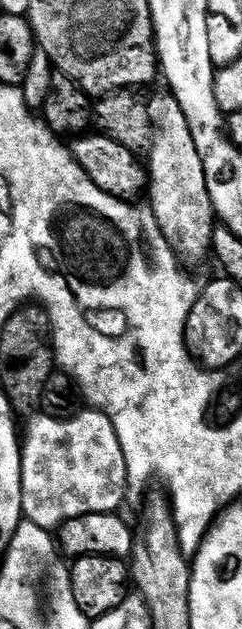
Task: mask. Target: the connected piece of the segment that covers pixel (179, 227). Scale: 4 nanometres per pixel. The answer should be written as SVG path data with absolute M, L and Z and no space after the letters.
M164 95L148 99L146 103L153 125L152 144L148 151L148 196L161 240L170 247L177 264L190 272L200 268L208 257L210 259L214 249L216 214L208 193L202 159L192 141L188 123L178 101Z

